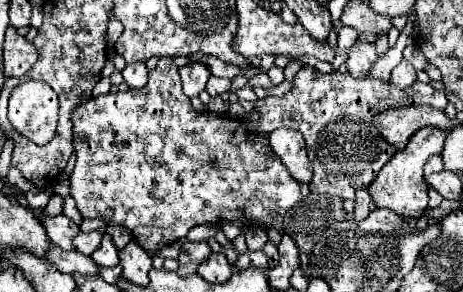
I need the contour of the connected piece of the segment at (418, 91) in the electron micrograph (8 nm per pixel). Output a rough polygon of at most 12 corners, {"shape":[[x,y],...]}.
{"shape":[[295,74],[258,99],[261,132],[289,124],[315,158],[311,192],[355,198],[395,154],[371,124],[447,96],[423,82]]}

